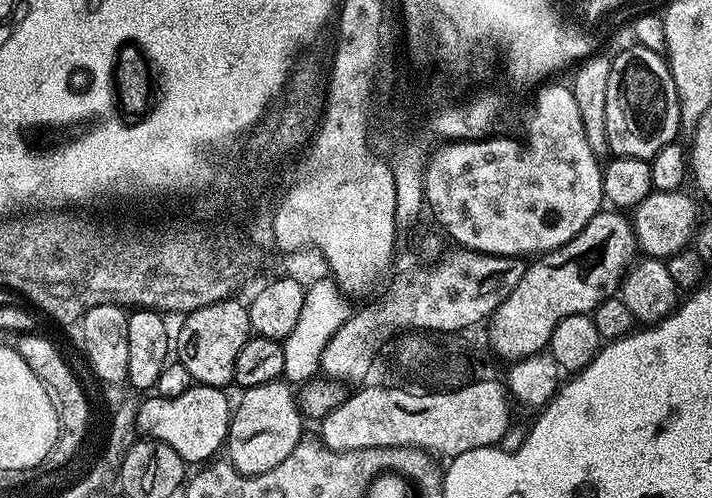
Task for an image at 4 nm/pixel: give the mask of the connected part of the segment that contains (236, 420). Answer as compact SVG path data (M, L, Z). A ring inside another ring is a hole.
M283 379L271 380L262 386L243 389L241 396L244 397L237 404L235 401L234 411L228 421L227 459L239 472L247 476L266 474L266 470L274 470L274 466L278 466L278 462L283 462L292 453L294 446L298 446L298 442L302 439L302 432L300 432L302 417L298 396L293 385Z

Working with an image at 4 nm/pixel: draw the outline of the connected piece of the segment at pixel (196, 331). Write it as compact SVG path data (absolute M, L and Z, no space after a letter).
M227 298L202 306L183 317L184 325L180 328L180 337L177 340L175 337L174 348L180 351L179 364L190 370L197 385L224 390L227 384L233 383L234 362L238 362L238 354L242 354L242 346L246 346L252 332L247 307L234 299Z

